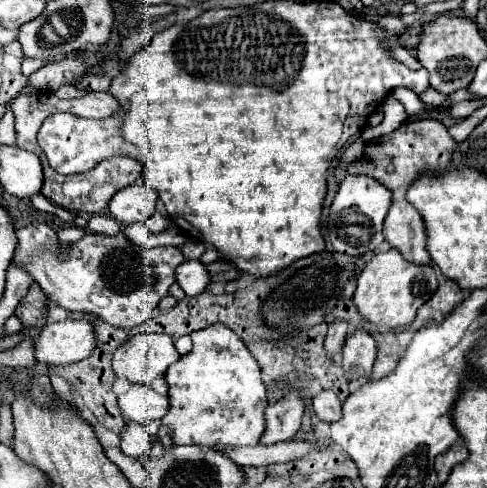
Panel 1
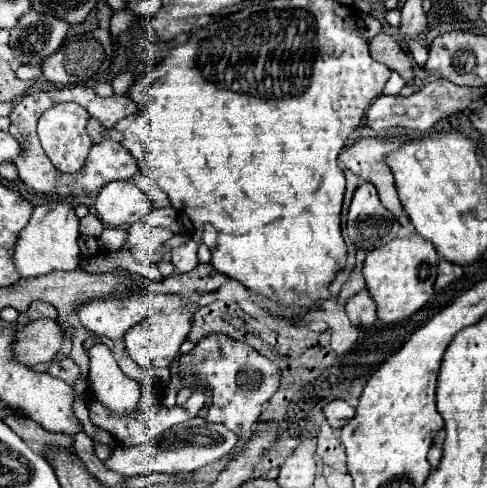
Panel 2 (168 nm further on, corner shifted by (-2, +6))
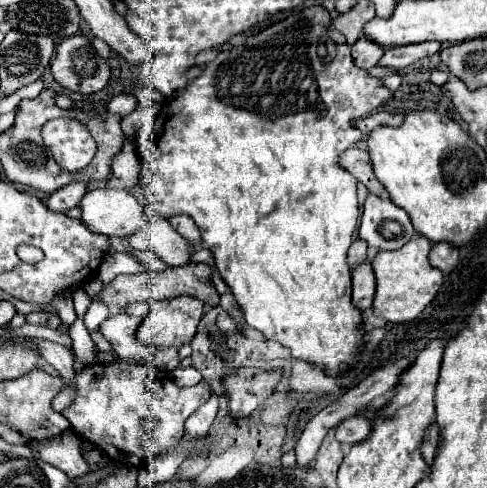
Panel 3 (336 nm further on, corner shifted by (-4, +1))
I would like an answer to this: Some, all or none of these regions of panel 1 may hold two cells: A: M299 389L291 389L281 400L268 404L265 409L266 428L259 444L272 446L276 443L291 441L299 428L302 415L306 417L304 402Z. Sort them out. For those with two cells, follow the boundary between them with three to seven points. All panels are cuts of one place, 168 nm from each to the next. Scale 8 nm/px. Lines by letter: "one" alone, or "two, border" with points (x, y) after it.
A: one

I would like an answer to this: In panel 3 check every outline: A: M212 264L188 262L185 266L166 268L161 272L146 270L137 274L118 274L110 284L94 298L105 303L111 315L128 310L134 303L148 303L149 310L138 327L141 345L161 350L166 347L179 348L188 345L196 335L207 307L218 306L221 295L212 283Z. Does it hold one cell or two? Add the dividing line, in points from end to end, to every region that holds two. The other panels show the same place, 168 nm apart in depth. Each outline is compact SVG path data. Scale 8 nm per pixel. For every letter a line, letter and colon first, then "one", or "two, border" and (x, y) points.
A: two, border (148, 303), (151, 300), (187, 294), (196, 297), (207, 306)

